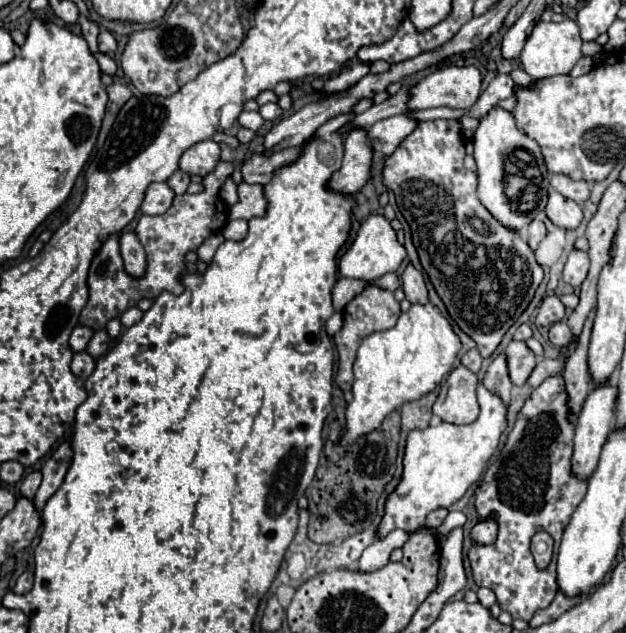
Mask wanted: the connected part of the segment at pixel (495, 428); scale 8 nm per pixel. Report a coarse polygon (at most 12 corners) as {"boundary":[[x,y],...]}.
{"boundary":[[481,385],[469,425],[407,437],[379,537],[419,531],[481,477],[507,405]]}

